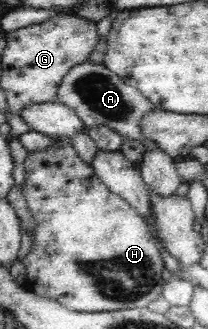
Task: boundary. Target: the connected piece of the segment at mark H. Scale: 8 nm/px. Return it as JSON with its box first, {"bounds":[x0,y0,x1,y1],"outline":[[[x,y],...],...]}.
{"bounds":[20,134,165,313],"outline":[[[50,134],[44,149],[28,152],[20,191],[30,215],[30,251],[21,260],[26,269],[26,286],[39,299],[56,301],[75,313],[103,313],[140,309],[160,295],[165,259],[153,239],[149,224],[123,197],[115,194],[80,157],[71,138]]]}

